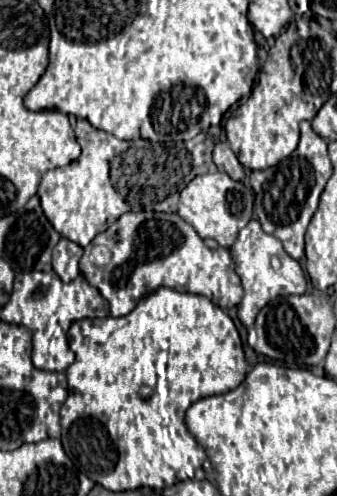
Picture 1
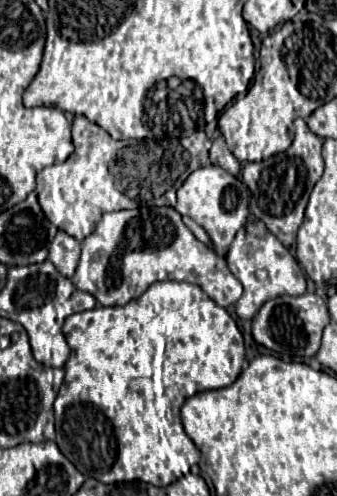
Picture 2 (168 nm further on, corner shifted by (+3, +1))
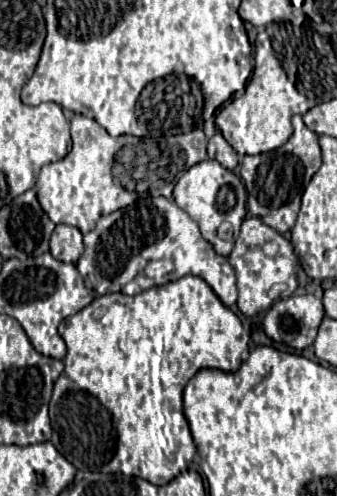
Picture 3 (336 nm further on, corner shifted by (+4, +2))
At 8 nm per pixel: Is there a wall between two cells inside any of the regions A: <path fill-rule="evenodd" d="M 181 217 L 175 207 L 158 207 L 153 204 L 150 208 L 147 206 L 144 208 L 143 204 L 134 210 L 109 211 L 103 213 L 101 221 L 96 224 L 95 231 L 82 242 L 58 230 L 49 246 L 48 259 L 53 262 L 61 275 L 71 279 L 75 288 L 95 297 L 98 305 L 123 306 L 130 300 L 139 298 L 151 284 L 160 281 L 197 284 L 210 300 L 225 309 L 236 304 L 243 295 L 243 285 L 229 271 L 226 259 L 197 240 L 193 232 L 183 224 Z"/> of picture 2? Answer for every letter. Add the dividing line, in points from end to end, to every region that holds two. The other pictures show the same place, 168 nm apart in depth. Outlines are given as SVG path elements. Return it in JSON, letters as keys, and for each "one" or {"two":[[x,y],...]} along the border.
{"A":{"two":[[82,242],[76,268],[71,278]]}}

